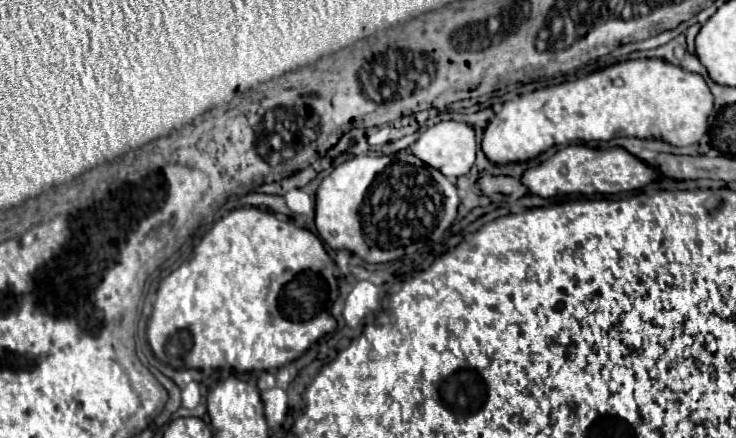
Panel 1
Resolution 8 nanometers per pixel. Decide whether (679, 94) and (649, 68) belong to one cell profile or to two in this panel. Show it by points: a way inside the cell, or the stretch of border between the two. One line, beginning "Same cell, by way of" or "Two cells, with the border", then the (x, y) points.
Same cell, by way of (667, 82)

